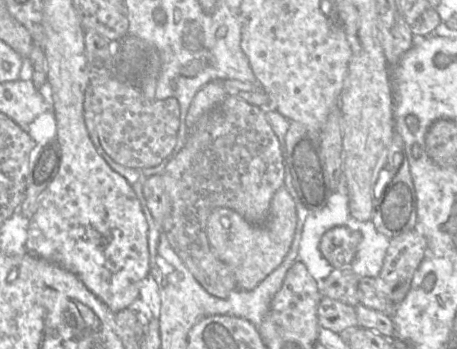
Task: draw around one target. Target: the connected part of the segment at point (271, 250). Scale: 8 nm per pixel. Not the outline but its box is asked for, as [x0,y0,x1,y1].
[206,186,296,291]

